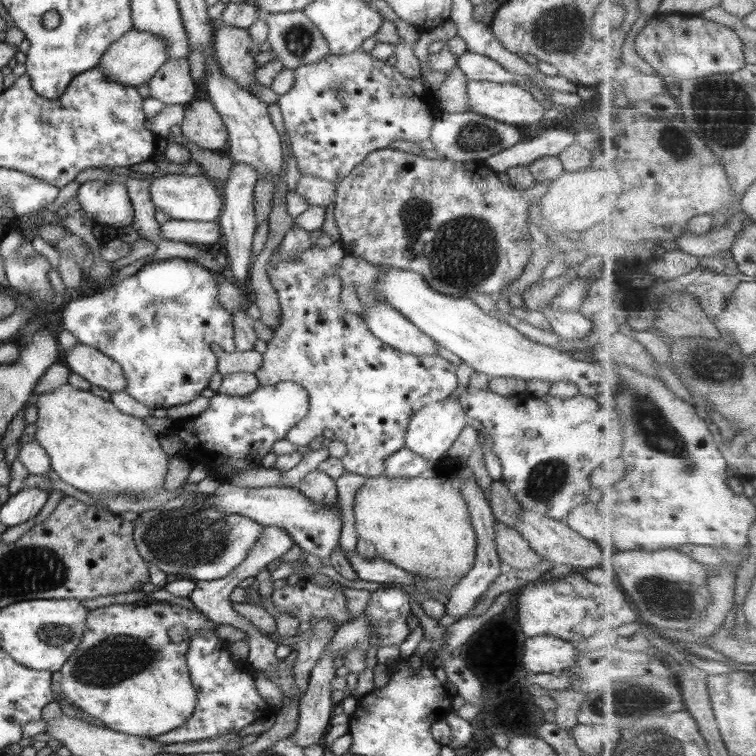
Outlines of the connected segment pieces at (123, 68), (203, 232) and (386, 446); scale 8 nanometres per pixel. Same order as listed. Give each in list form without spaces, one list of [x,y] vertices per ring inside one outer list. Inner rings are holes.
[[[133,29],[112,43],[96,67],[100,66],[111,81],[137,87],[139,84],[147,83],[168,59],[168,50],[160,36],[156,38],[156,34]]]
[[[170,219],[160,225],[164,240],[178,244],[196,245],[209,248],[220,242],[221,228],[214,222],[194,222],[191,220]]]
[[[339,242],[330,248],[310,246],[296,260],[281,260],[280,245],[272,254],[267,273],[279,298],[281,321],[267,342],[263,363],[255,375],[262,386],[296,382],[309,396],[309,413],[287,432],[286,440],[297,447],[307,446],[328,428],[334,432],[334,439],[347,447],[347,454],[342,458],[345,472],[367,478],[385,476],[386,458],[406,446],[405,434],[411,415],[428,404],[450,397],[456,390],[457,366],[436,354],[414,356],[398,352],[373,335],[360,315],[346,310],[340,302],[341,280],[335,273],[337,262],[347,254]]]

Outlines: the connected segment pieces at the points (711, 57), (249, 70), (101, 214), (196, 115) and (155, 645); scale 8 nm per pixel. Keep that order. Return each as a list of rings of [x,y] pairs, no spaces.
[[[661,12],[647,25],[638,36],[638,52],[662,77],[675,76],[683,81],[718,73],[734,74],[747,66],[744,40],[730,26],[690,13]]]
[[[219,26],[215,30],[212,46],[220,70],[251,92],[250,84],[256,81],[254,57],[261,52],[261,47],[252,41],[248,29]]]
[[[84,182],[78,189],[77,201],[95,223],[120,229],[131,226],[134,220],[133,206],[124,183]]]
[[[194,100],[185,106],[182,135],[190,142],[217,152],[224,152],[228,131],[220,114],[208,100]]]
[[[115,603],[90,610],[82,641],[60,670],[62,692],[68,696],[68,702],[76,704],[116,732],[149,739],[166,734],[184,725],[197,703],[196,687],[191,681],[186,658],[190,639],[197,632],[214,630],[216,627],[198,611],[170,603],[148,606]]]

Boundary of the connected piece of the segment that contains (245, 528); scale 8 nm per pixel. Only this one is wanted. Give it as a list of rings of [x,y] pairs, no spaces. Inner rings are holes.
[[[188,504],[162,511],[150,522],[136,526],[133,539],[146,562],[152,562],[166,574],[196,582],[228,576],[253,550],[263,528],[263,525],[240,514],[224,514],[204,504]]]

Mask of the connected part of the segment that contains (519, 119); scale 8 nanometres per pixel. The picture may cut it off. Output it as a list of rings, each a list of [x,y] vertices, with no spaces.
[[[468,80],[468,111],[508,125],[521,126],[540,122],[545,117],[545,109],[531,91],[514,83],[496,84],[495,82]]]

